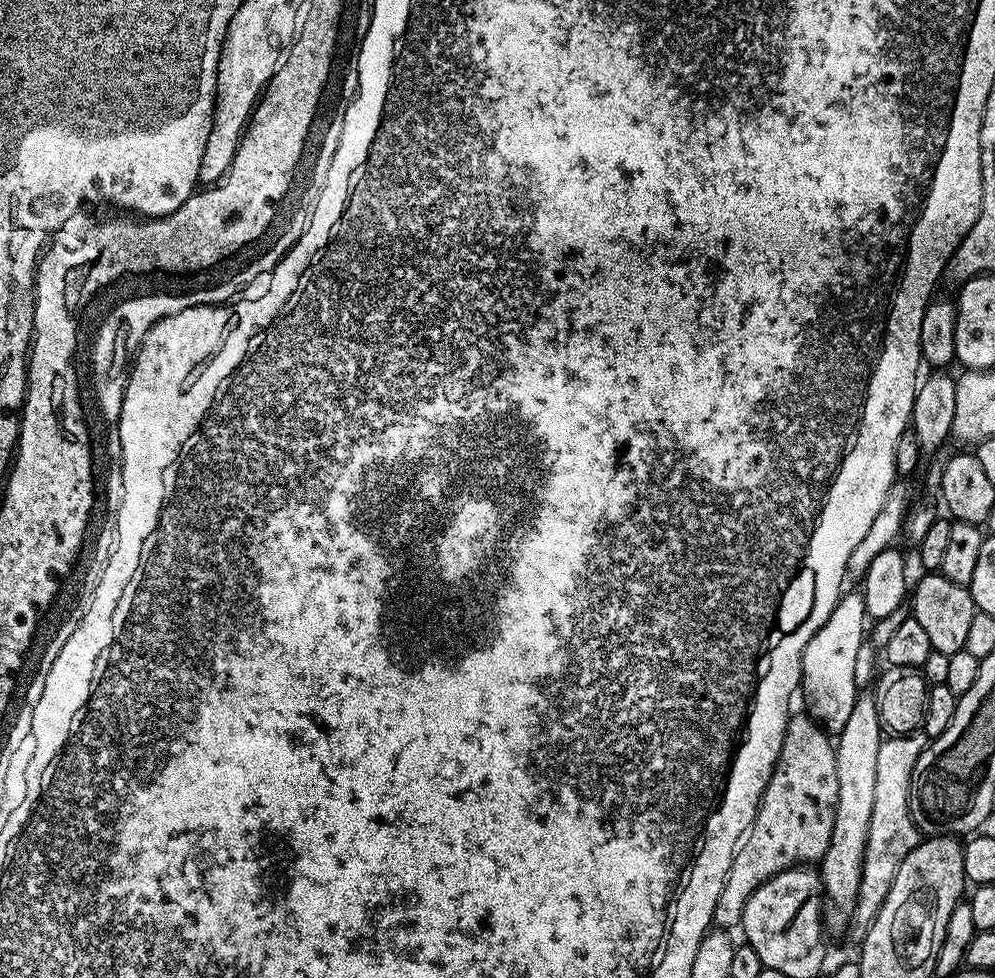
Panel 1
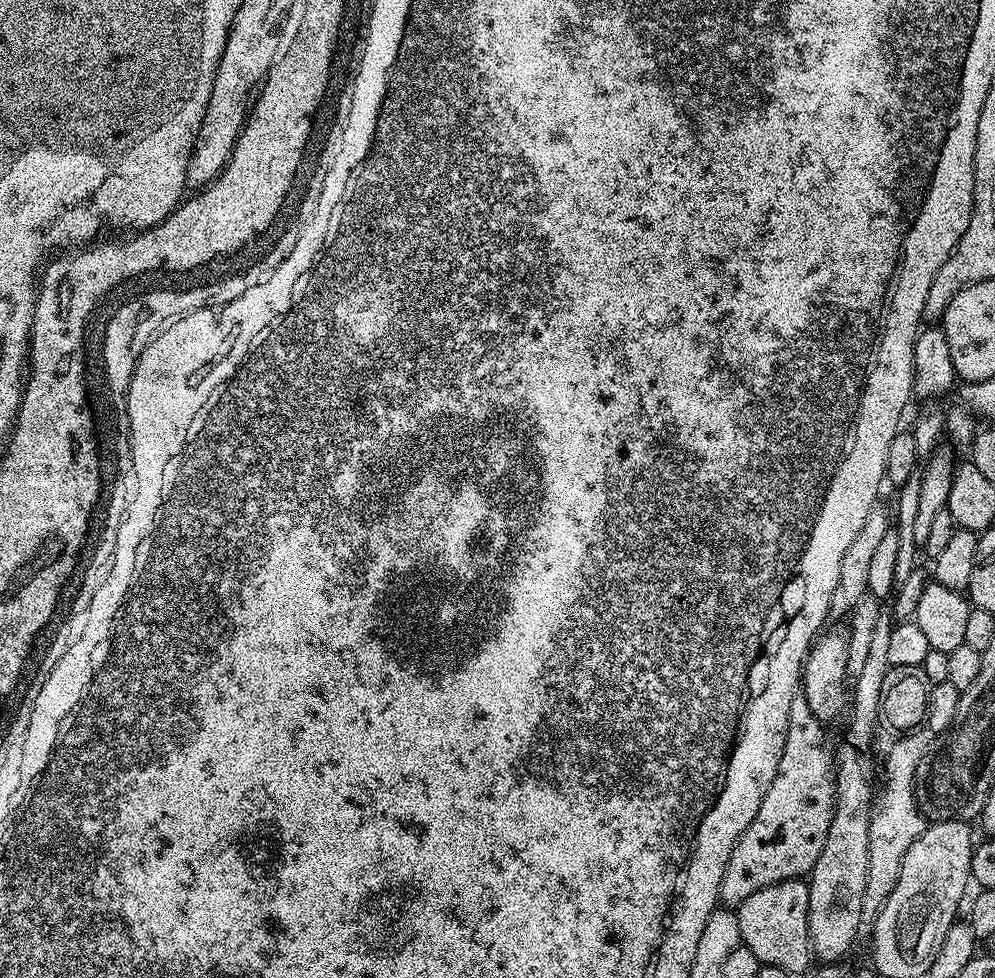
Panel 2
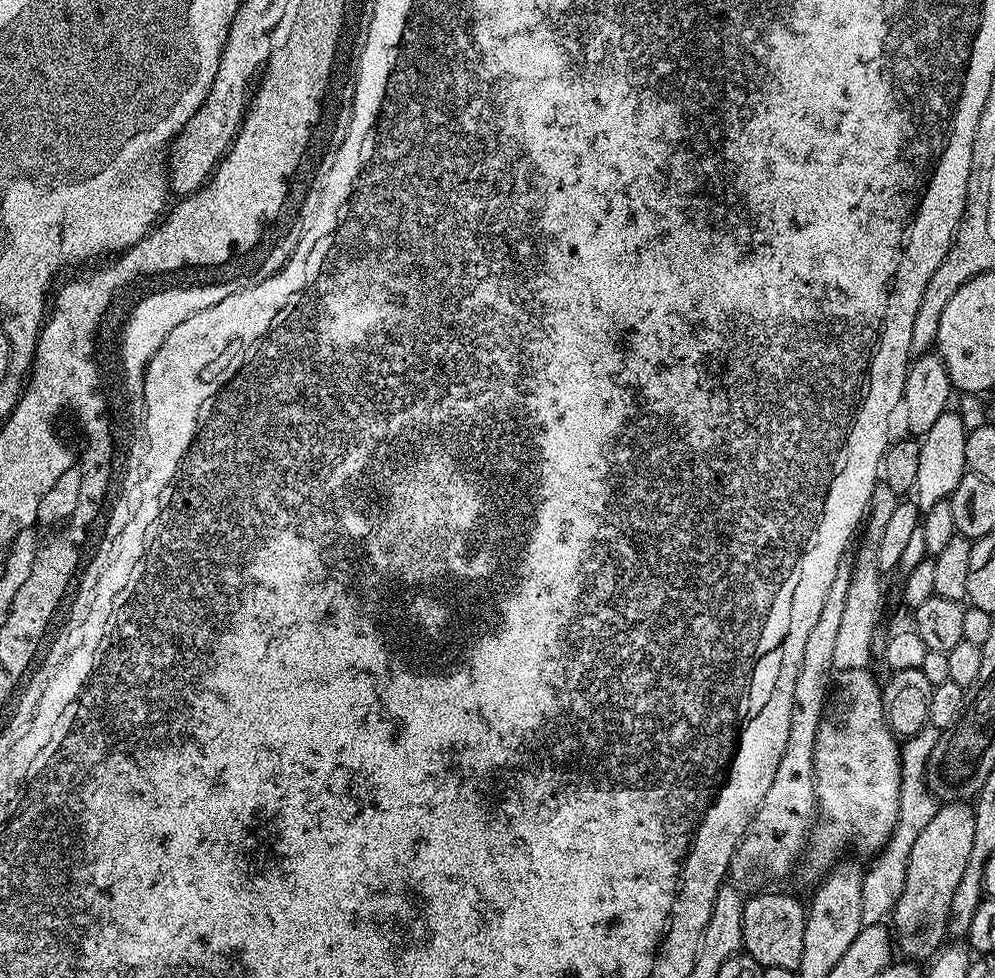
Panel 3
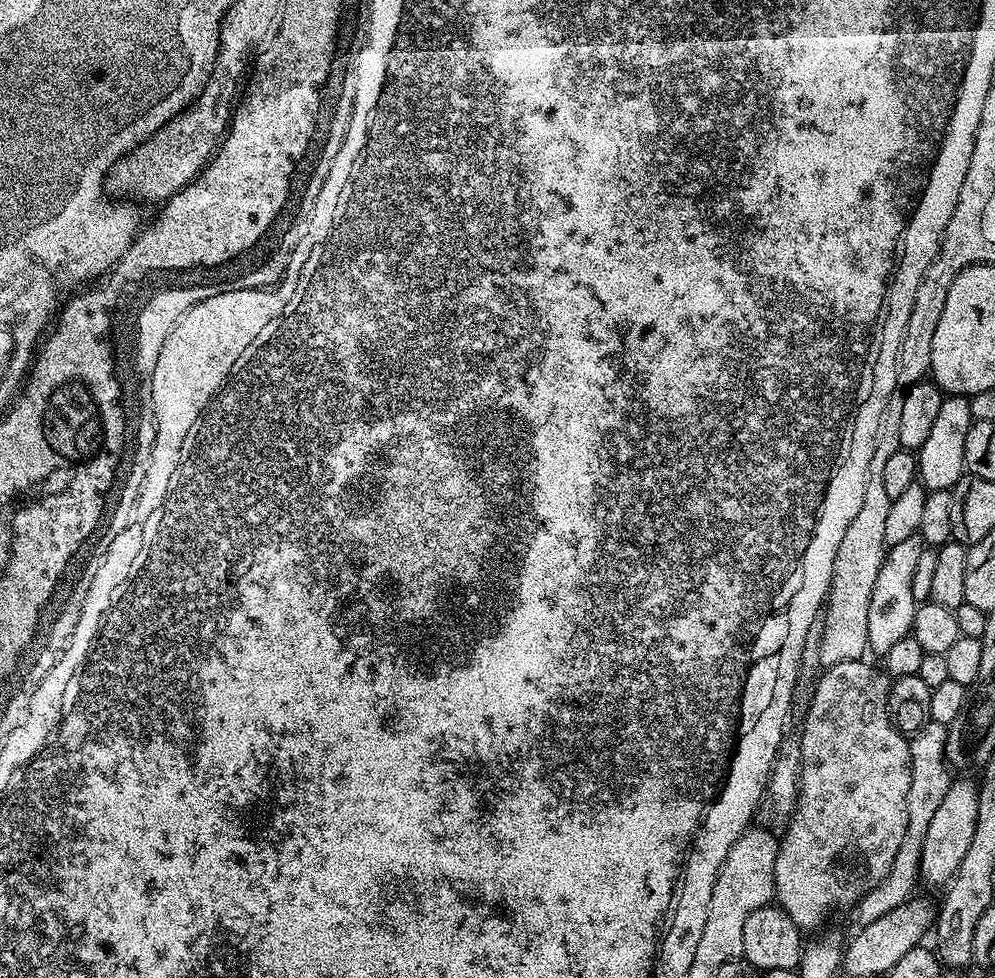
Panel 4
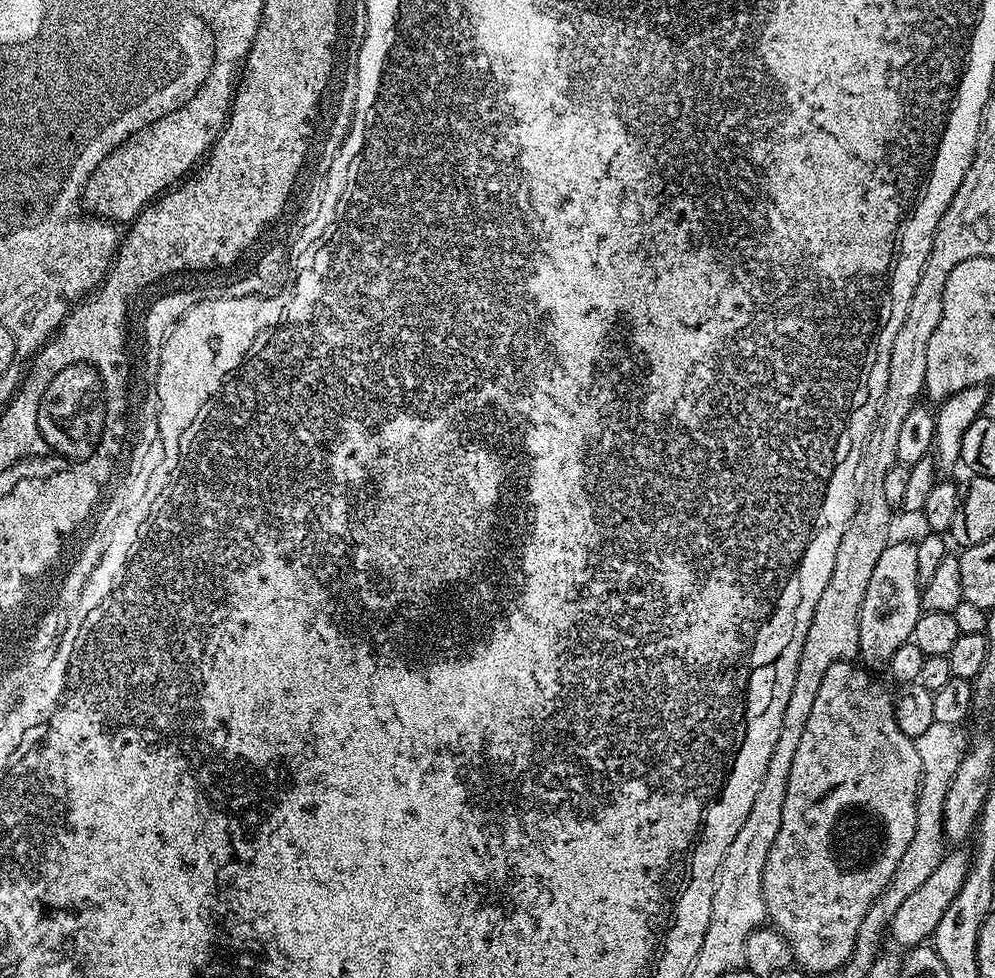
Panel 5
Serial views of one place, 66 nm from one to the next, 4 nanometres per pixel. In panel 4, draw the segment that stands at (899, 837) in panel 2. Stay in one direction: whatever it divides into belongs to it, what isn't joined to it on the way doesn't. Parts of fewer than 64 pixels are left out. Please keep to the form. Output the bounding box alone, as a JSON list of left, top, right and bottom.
[854,722,950,925]

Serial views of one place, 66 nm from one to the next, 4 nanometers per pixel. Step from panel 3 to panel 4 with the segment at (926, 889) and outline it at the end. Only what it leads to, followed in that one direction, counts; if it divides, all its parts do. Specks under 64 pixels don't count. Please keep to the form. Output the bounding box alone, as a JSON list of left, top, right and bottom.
[920,780,978,885]

